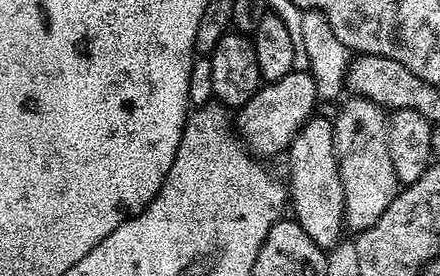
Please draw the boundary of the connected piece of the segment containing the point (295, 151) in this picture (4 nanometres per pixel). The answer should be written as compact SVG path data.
M315 115L306 121L300 131L292 139L288 150L290 157L290 181L288 177L288 197L292 202L292 217L304 231L308 231L308 237L320 248L330 251L344 234L346 212L344 211L344 187L340 183L340 171L338 170L338 156L334 150L334 123L329 116Z

